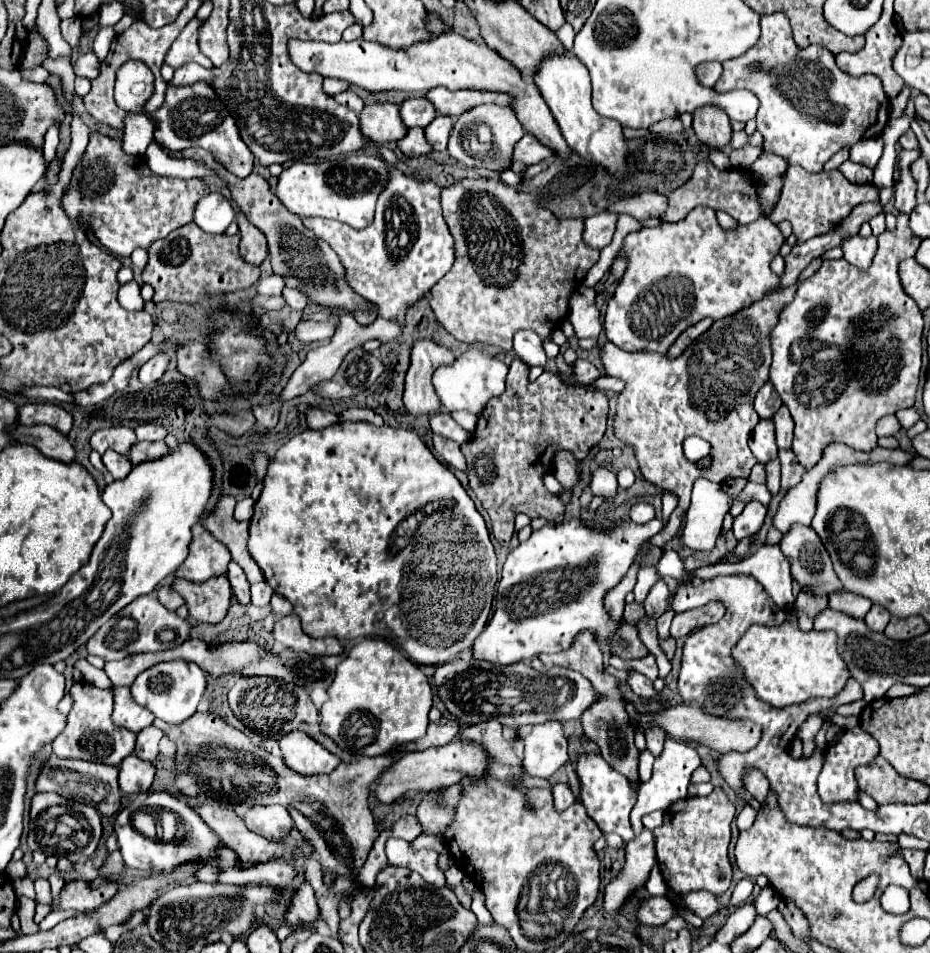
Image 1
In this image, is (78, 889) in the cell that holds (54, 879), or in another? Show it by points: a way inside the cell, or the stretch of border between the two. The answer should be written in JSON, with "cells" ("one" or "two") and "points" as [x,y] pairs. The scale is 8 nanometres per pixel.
{"cells":"two","points":[[60,909],[59,902],[61,898],[61,892],[66,882]]}

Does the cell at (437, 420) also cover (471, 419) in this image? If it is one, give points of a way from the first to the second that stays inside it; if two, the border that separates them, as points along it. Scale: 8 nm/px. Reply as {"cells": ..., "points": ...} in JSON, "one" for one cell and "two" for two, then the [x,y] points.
{"cells":"two","points":[[451,413],[453,420],[455,420],[455,422],[457,422],[457,424],[459,424],[461,428],[464,428],[470,435]]}

